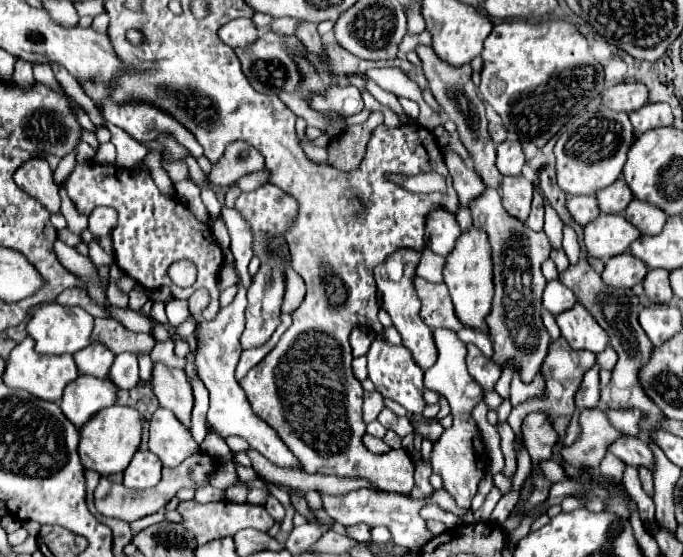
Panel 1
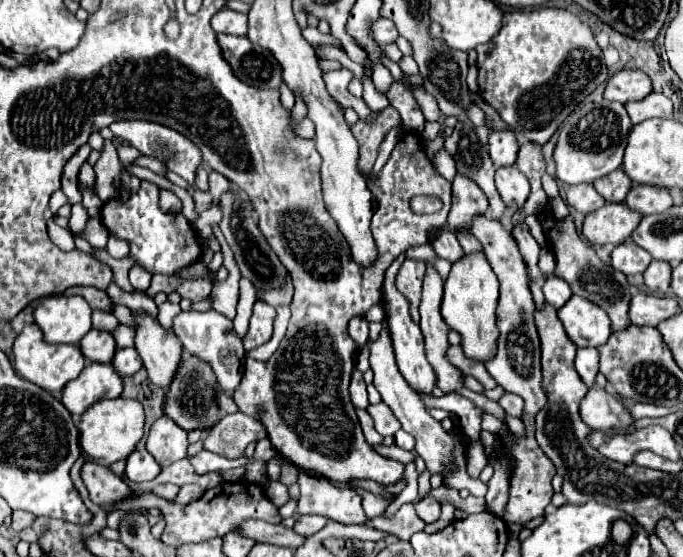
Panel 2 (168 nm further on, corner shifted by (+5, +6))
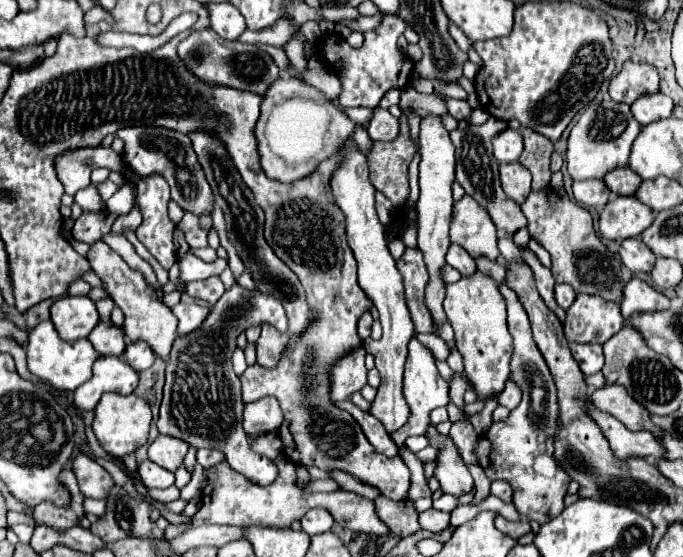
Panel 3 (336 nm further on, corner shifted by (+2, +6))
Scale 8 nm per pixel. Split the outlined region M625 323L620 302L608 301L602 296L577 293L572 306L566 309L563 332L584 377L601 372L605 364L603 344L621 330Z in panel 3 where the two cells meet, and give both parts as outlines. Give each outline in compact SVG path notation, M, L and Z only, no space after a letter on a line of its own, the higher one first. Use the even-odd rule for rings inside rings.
M577 293L572 306L566 309L563 332L568 343L603 345L625 323L620 302L608 301L602 296Z
M571 342L569 343L569 348L584 377L601 372L605 364L602 344Z

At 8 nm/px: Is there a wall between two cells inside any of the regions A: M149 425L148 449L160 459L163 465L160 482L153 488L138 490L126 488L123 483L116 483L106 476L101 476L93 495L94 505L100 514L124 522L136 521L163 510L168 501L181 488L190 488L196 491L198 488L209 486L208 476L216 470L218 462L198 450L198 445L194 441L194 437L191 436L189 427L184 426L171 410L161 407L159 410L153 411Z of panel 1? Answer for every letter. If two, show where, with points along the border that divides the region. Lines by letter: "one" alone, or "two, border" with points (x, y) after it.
A: two, border (198, 450), (174, 467), (163, 467)

